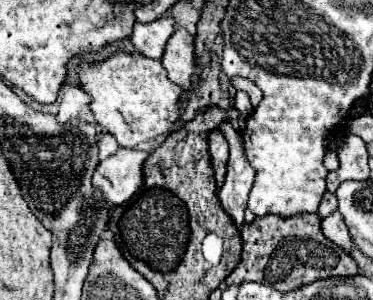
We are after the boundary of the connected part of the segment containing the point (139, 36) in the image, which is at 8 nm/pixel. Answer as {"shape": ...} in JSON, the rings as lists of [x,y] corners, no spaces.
{"shape":[[[164,16],[156,22],[150,24],[134,24],[134,32],[130,36],[130,42],[148,58],[162,58],[164,46],[168,42],[168,38],[174,34],[176,22],[170,16]]]}

